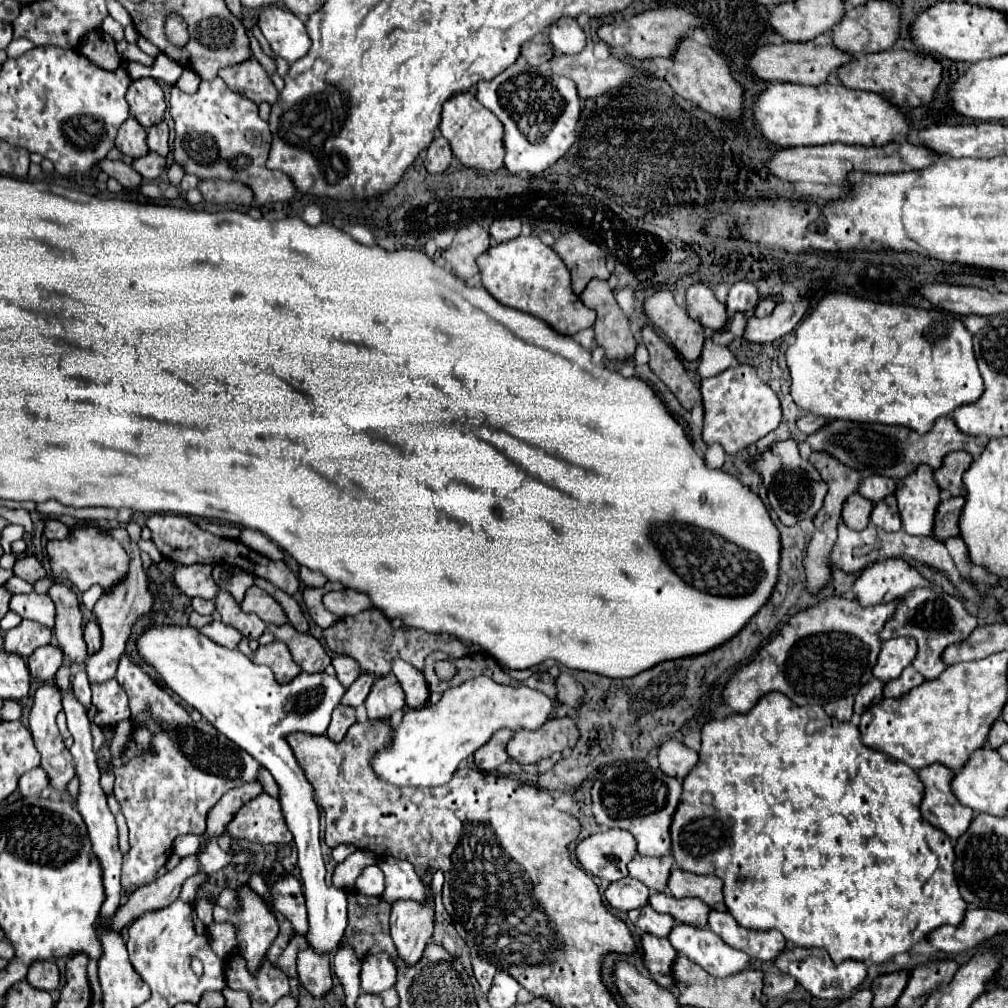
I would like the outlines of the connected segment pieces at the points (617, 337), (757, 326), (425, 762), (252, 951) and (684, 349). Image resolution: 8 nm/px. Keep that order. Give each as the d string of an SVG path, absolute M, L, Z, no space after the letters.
M593 280L579 296L581 302L597 312L595 342L605 350L607 360L625 360L635 354L635 336L629 330L629 320L619 312L617 300L611 296L611 286L605 280Z
M799 300L795 304L779 302L771 316L747 318L743 340L755 342L755 344L771 344L779 340L781 336L789 334L795 328L795 324L803 318L807 306L809 306L809 300Z
M477 676L473 680L463 682L457 688L449 688L437 704L417 708L417 710L407 710L403 716L403 722L395 728L393 744L389 748L381 750L379 754L375 754L373 770L381 778L385 778L387 782L397 784L397 786L441 786L451 780L457 766L465 758L469 758L477 748L481 748L491 738L493 732L501 730L501 728L537 730L539 726L543 726L549 720L551 712L557 706L561 706L557 700L547 698L543 692L539 692L535 688L505 686L505 684L497 684L495 680L491 680L487 676Z
M241 884L237 888L237 908L235 910L227 910L227 908L221 908L219 904L213 906L213 920L215 922L229 922L235 926L235 934L237 934L237 948L241 952L241 956L247 960L249 964L249 970L255 972L257 966L261 964L261 960L265 958L265 952L267 948L273 944L277 932L279 932L279 926L277 926L277 920L275 920L275 914L271 912L269 904L257 894L253 892L247 884Z
M667 290L655 292L643 302L643 314L653 324L655 330L661 330L675 352L685 360L695 360L703 348L703 328L697 320L691 320L687 310L677 306L673 294Z

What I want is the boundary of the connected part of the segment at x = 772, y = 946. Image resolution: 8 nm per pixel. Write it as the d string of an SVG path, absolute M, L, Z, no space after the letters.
M711 910L709 912L709 928L719 934L725 944L729 944L731 948L743 950L745 954L749 954L751 958L759 958L759 960L775 960L777 954L785 948L785 938L781 932L777 930L749 930L743 928L735 922L735 918L729 912L717 912Z

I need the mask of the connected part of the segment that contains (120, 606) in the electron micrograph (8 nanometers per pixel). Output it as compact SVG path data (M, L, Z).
M115 528L111 530L113 538L121 542L121 546L125 548L125 552L129 554L129 570L125 574L125 578L121 578L121 582L117 582L117 586L113 586L111 590L107 590L105 594L101 594L101 598L97 600L95 608L93 608L93 614L95 614L95 620L101 628L101 636L103 636L103 646L97 654L93 654L87 662L85 662L85 668L87 668L87 674L89 674L89 682L97 684L97 682L107 682L111 678L115 678L115 670L117 670L117 662L121 658L121 654L125 652L125 642L129 638L129 632L131 632L131 626L135 624L135 620L149 612L151 606L153 606L153 592L149 588L149 578L143 570L143 562L139 558L139 546L137 542L133 542L127 534L125 528Z

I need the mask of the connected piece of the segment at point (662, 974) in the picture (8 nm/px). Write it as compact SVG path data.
M643 934L641 936L641 958L645 968L649 970L651 978L663 986L663 988L671 988L673 980L671 980L671 962L675 960L677 952L675 948L669 944L667 938L657 938L651 934Z

